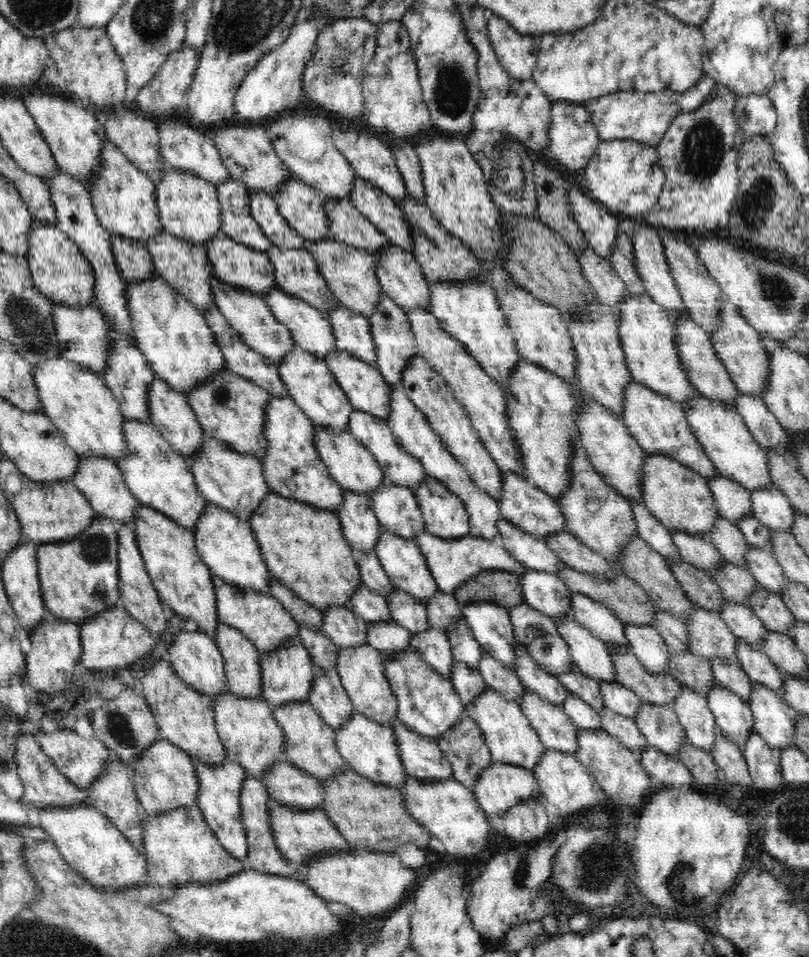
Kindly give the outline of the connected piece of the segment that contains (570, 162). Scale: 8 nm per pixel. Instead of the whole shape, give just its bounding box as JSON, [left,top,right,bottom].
[547,101,601,170]

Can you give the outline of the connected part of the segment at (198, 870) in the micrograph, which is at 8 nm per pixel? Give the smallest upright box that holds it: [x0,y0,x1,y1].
[142,804,245,891]

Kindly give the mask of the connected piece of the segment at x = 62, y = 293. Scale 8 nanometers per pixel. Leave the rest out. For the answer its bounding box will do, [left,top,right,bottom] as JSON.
[26,218,95,307]

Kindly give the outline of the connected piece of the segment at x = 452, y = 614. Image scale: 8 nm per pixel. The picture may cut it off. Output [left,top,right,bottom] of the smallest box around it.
[426,590,463,633]

